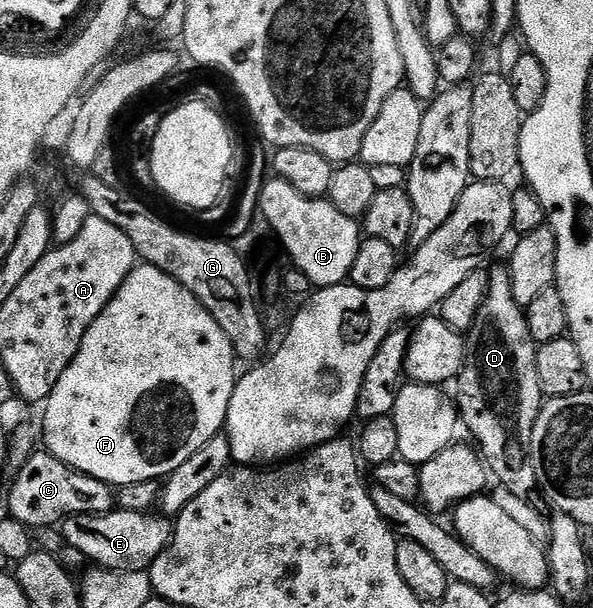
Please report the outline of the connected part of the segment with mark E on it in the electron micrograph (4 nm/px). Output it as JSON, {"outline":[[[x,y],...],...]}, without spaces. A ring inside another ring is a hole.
{"outline":[[[117,508],[106,514],[72,514],[62,519],[60,529],[64,540],[85,556],[87,563],[103,570],[144,570],[164,552],[174,534],[171,519],[157,513],[128,512]]]}

